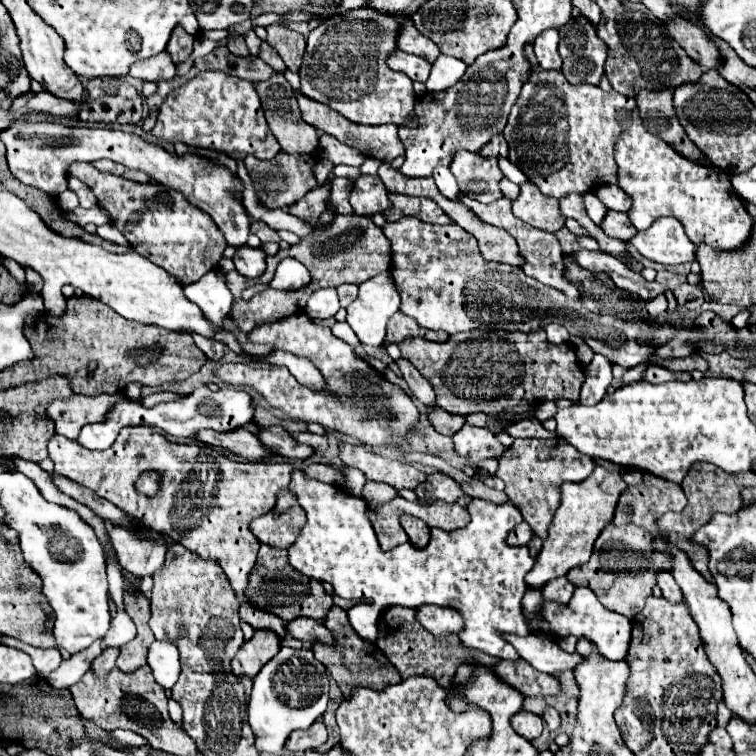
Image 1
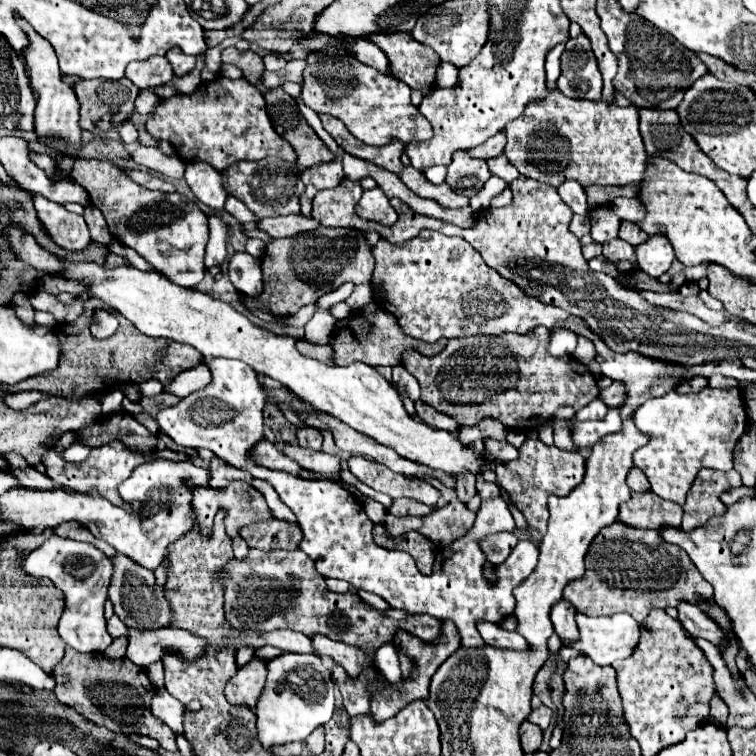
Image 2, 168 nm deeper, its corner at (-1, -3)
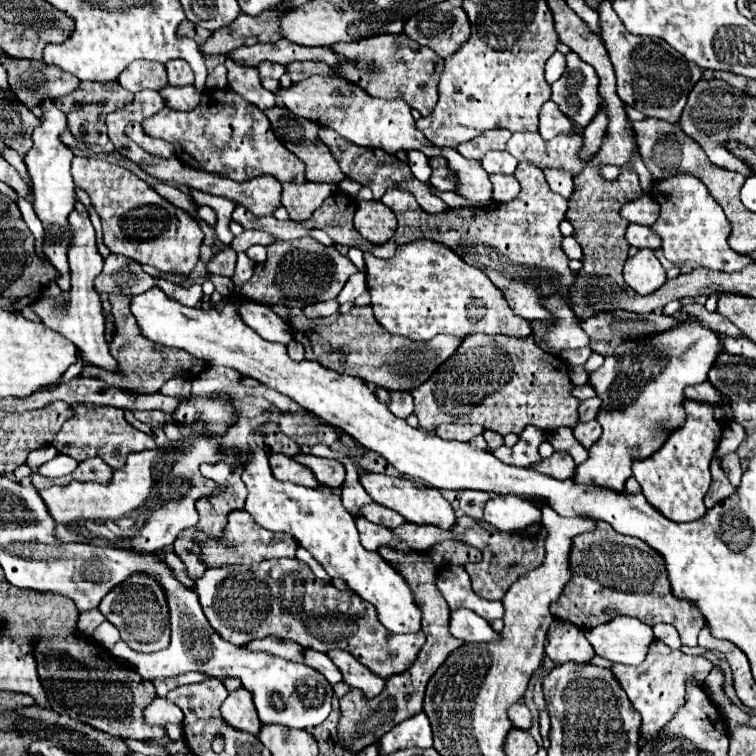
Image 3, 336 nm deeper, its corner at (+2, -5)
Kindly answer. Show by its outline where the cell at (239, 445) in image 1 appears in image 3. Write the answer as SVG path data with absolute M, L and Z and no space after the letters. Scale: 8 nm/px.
M270 455L270 467L278 481L296 481L298 485L306 485L306 487L314 487L314 489L320 487L320 483L314 479L312 471L308 471L308 467L296 463L290 457Z

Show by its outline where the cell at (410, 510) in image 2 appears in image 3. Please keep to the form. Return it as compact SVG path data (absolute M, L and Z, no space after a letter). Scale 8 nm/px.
M370 503L370 505L364 505L356 517L364 517L376 525L384 525L384 527L390 527L390 529L396 529L404 523L404 517L400 517L396 511L390 511L378 503Z

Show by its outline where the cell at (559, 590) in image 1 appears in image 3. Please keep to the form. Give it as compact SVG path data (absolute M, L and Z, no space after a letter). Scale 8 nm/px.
M554 619L546 637L546 655L558 663L590 663L594 657L592 645L584 637L584 631L572 627L572 623Z

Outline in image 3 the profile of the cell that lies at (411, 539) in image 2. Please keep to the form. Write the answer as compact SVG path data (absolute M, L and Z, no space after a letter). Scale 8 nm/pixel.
M382 547L378 551L400 575L404 575L408 587L412 587L412 593L416 595L416 603L420 603L422 609L422 631L426 633L426 643L422 651L418 653L412 667L400 675L394 675L386 679L386 689L376 699L364 699L364 695L358 689L350 689L344 697L340 697L340 721L338 721L338 739L344 749L350 749L352 753L362 751L364 747L376 743L380 735L388 733L396 723L402 723L404 719L410 719L412 715L422 711L422 699L424 699L424 687L428 679L436 673L436 669L446 661L446 657L462 645L460 639L454 639L448 631L448 619L450 609L448 603L444 603L444 597L440 595L436 587L436 567L428 561L428 557L420 553L398 553L388 547Z

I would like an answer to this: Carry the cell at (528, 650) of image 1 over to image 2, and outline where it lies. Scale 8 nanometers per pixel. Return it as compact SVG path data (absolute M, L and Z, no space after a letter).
M487 621L477 623L477 627L479 627L481 637L491 647L511 649L511 651L527 651L527 641L517 631L505 631L503 627L499 627L495 623L487 623Z

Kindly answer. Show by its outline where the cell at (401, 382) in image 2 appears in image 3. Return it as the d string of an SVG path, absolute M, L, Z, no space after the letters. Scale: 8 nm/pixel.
M390 391L388 409L400 419L408 419L412 415L412 409L414 409L412 395L406 393L406 391Z

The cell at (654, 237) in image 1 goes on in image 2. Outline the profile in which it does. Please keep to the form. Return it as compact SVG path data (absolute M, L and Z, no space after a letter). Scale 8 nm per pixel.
M663 235L649 237L645 243L637 245L635 251L637 251L639 267L651 277L659 277L667 273L667 269L675 261L675 251L671 249L671 243Z

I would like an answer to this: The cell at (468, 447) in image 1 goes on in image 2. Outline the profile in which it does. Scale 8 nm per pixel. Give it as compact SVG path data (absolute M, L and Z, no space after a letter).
M485 439L485 453L491 453L499 459L517 459L517 449L513 445L509 445L507 441L497 441L497 439Z

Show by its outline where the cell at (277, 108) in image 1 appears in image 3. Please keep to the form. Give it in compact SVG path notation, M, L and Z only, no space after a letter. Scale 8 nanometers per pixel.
M274 107L274 109L268 109L264 113L270 119L272 129L274 129L276 137L282 141L282 145L288 151L292 151L306 165L306 179L308 181L312 181L312 183L340 183L344 179L344 173L340 171L336 159L332 157L328 147L324 143L320 143L320 137L318 137L320 127L316 123L292 115L286 107Z

